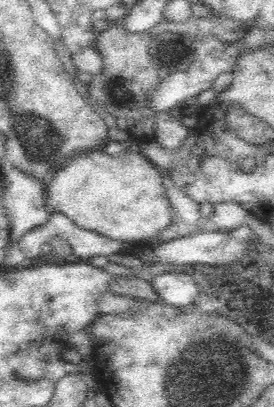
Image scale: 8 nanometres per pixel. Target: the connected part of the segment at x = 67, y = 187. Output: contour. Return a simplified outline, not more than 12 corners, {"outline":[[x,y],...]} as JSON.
{"outline":[[84,151],[46,199],[76,227],[154,245],[172,225],[142,153]]}

